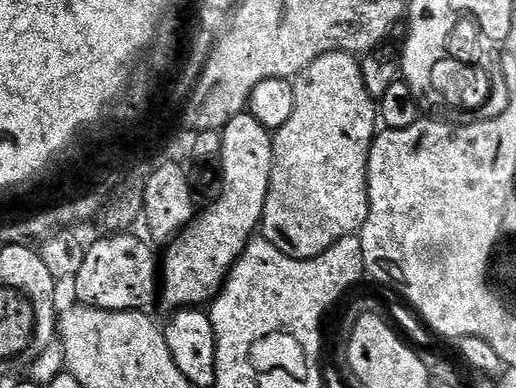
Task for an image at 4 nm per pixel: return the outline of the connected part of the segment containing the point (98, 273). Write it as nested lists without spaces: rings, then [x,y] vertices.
[[[133,232],[110,233],[98,242],[88,243],[83,266],[74,278],[77,301],[82,306],[94,306],[100,310],[141,310],[159,290],[159,258],[153,255],[154,247],[144,237],[136,238]]]

